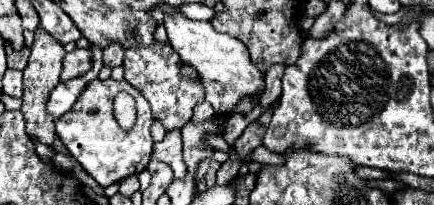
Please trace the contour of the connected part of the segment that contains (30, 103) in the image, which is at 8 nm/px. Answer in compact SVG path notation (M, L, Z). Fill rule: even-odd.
M38 30L34 46L32 46L32 54L28 60L28 66L24 70L24 96L22 96L22 108L20 112L24 114L26 120L26 134L32 140L38 140L46 146L52 146L54 142L54 118L46 112L46 102L48 96L52 92L52 88L58 84L60 80L60 70L62 70L62 58L64 58L64 46L60 42L54 42L54 38L50 38L50 34L46 34L44 30Z

